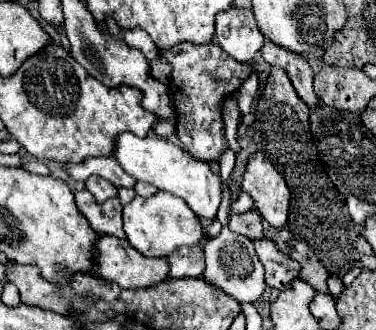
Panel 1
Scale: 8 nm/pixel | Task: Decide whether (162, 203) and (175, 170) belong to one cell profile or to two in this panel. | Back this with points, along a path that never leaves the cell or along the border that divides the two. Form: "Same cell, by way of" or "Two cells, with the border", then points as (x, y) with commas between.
Two cells, with the border (159, 191), (173, 194), (174, 196), (177, 196), (178, 198), (185, 200), (189, 204), (189, 207), (192, 208), (192, 210), (201, 219)

